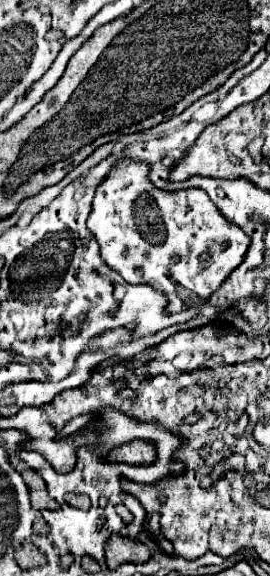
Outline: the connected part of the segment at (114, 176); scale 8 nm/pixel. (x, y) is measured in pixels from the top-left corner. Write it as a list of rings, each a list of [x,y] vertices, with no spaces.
[[[118,159],[106,179],[96,187],[88,231],[100,245],[102,261],[128,283],[150,283],[170,299],[168,311],[178,313],[200,305],[236,269],[248,249],[244,231],[228,223],[206,191],[190,187],[180,191],[158,189],[150,181],[150,163]]]

